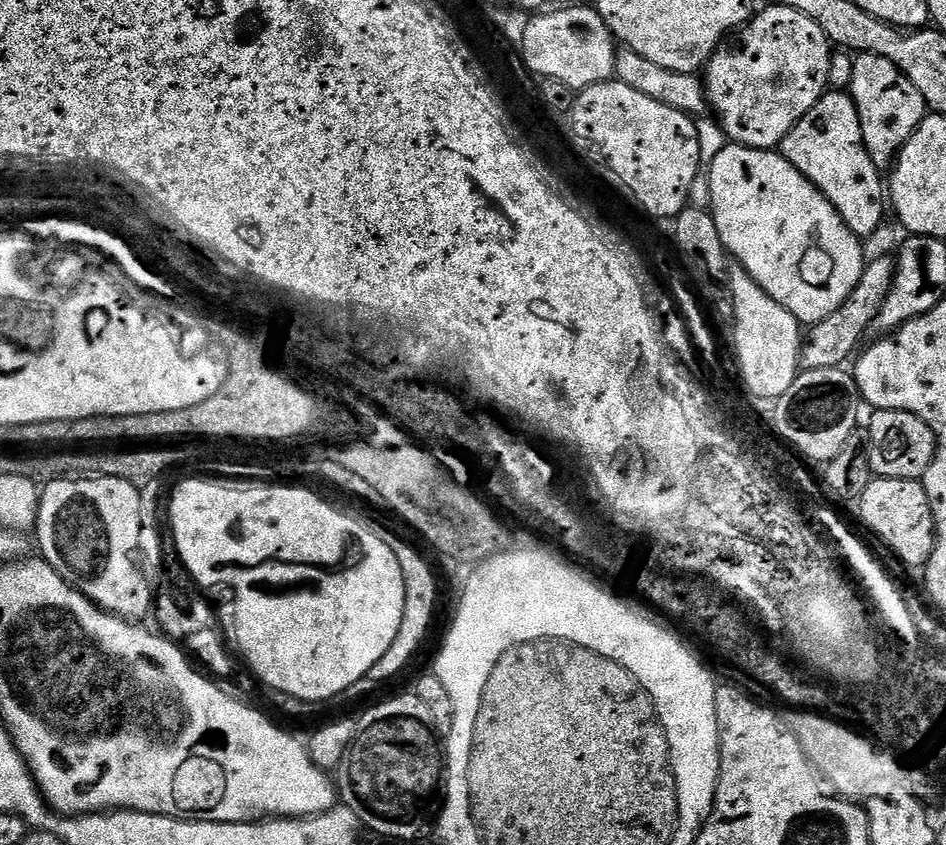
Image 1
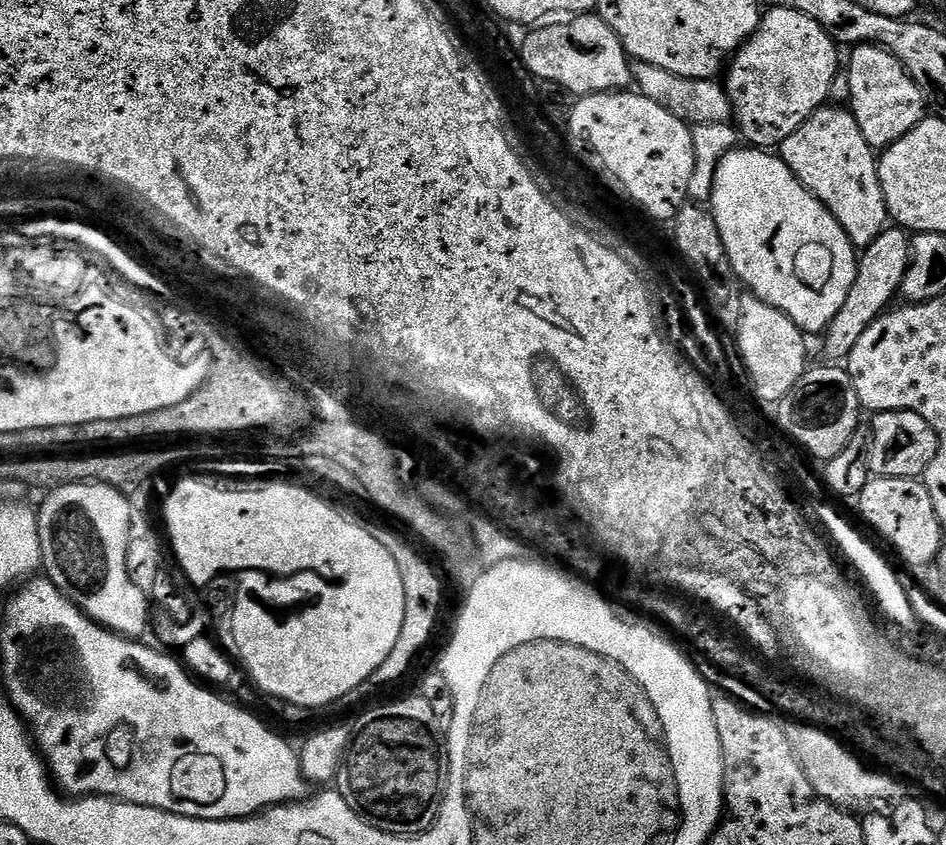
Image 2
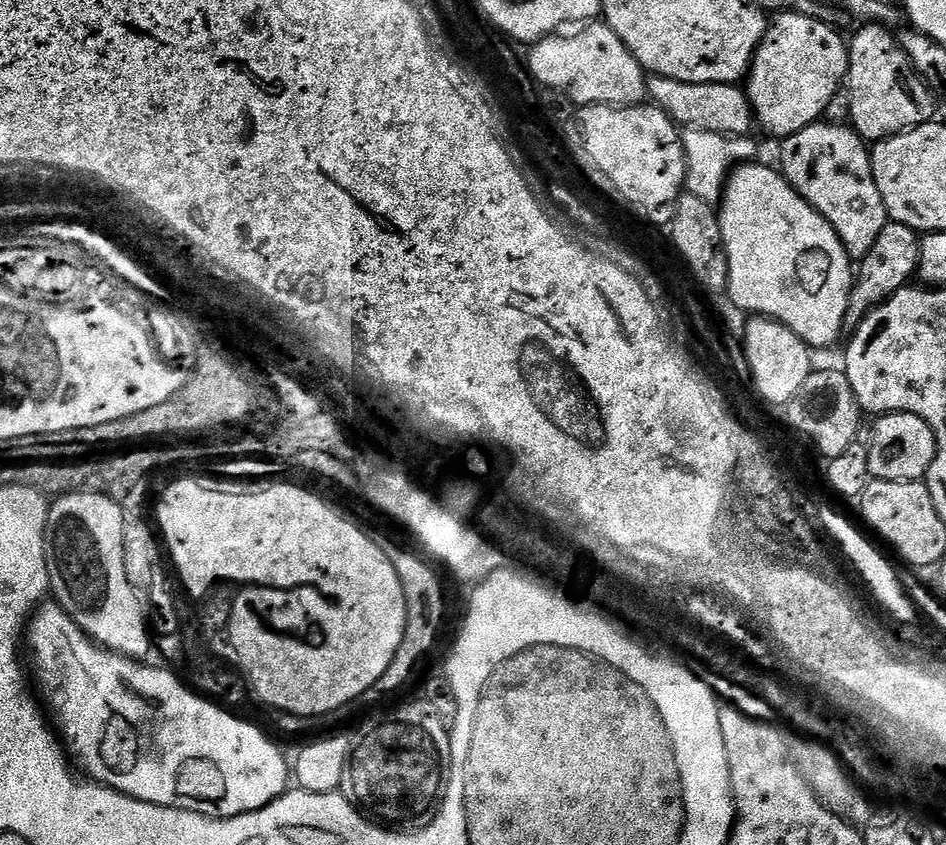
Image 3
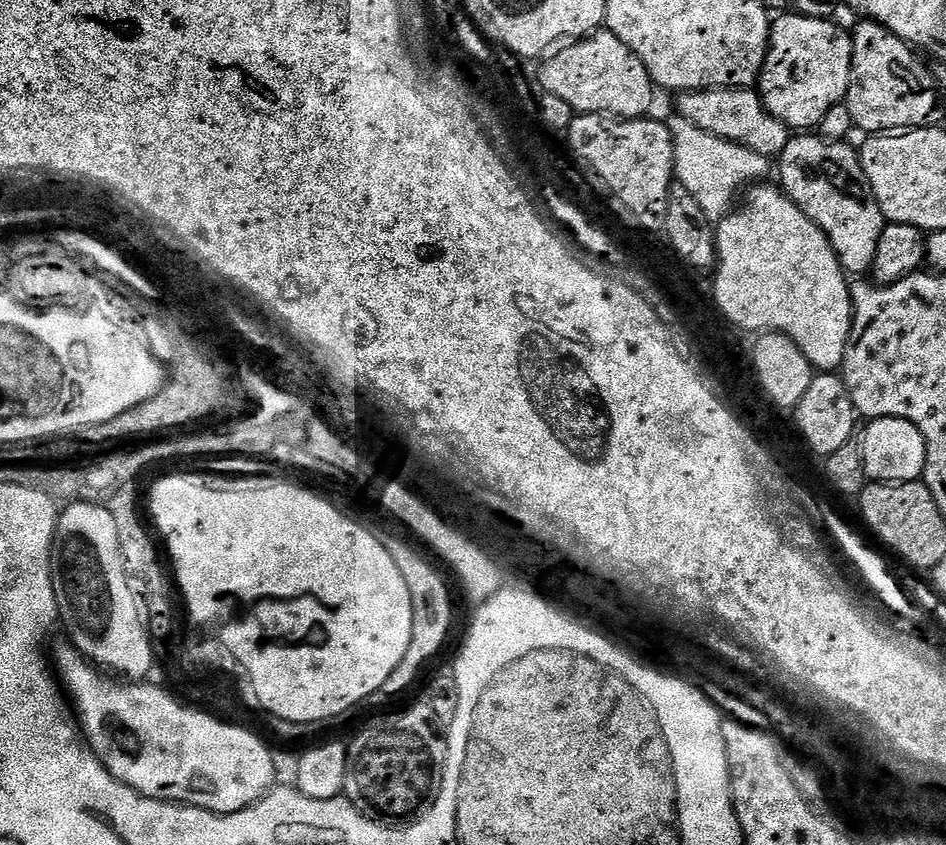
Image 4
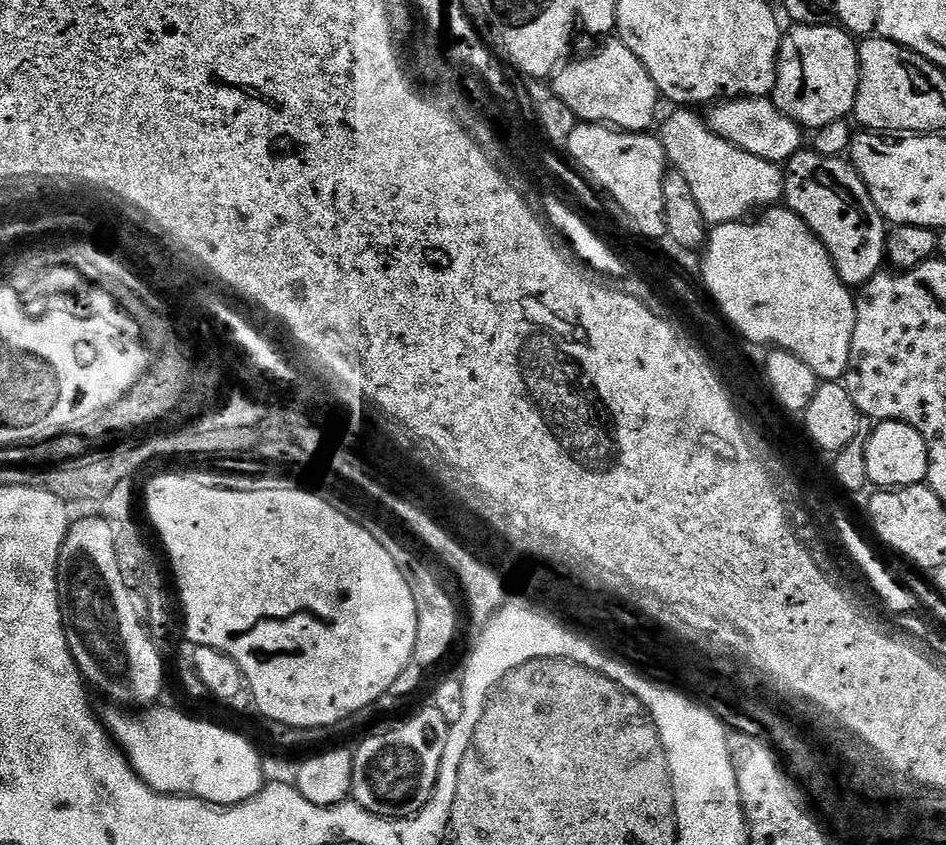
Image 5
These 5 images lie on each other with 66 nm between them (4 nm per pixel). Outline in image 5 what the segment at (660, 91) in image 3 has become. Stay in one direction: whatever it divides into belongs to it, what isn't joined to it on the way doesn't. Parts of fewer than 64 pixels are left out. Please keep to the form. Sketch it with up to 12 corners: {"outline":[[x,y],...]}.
{"outline":[[737,96],[707,109],[718,138],[783,165],[806,132],[771,99]]}

